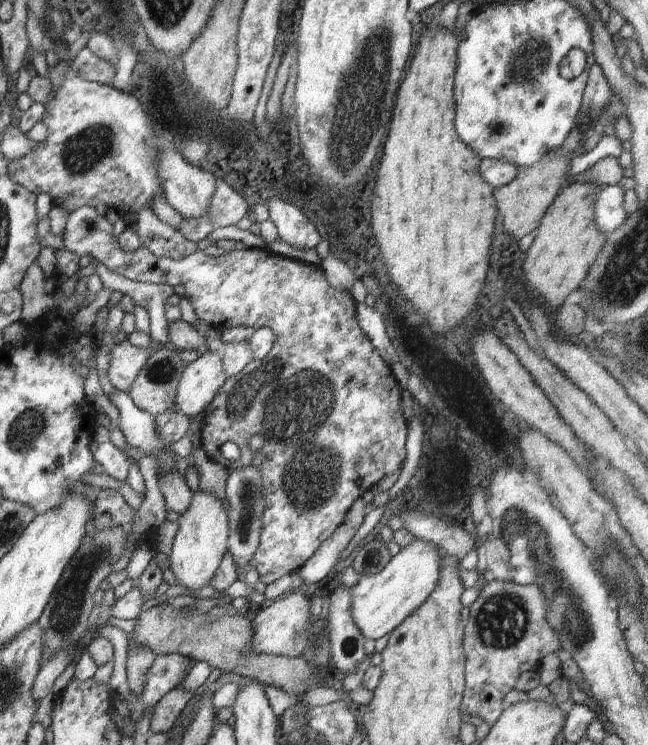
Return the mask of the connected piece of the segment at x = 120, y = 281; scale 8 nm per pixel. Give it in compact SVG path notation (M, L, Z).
M95 259L91 263L94 264L95 274L100 278L104 288L122 293L124 297L128 297L134 304L142 306L148 312L152 340L158 341L160 344L169 342L168 320L165 316L164 306L168 298L174 295L178 289L170 287L168 284L154 285L132 281L111 272Z

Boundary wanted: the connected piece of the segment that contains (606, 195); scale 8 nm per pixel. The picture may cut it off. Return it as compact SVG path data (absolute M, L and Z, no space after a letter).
M607 185L594 200L594 224L604 235L615 232L629 216L624 210L624 192L618 185Z

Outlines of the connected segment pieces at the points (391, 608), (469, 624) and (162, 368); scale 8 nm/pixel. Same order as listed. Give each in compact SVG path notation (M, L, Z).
M414 538L410 544L401 548L401 552L391 558L382 572L374 576L358 574L352 566L346 568L340 582L352 594L352 622L367 641L376 642L386 634L390 635L420 604L428 600L439 580L441 553L432 542Z
M492 580L479 590L478 598L470 608L470 617L464 623L463 650L465 653L465 690L459 712L471 716L475 721L495 724L500 717L502 702L511 692L524 672L539 671L542 659L547 654L559 652L560 642L556 632L550 628L546 612L546 596L534 585L520 585L510 582Z
M177 350L151 351L151 356L130 388L129 396L138 408L160 415L174 407L176 388L187 366Z

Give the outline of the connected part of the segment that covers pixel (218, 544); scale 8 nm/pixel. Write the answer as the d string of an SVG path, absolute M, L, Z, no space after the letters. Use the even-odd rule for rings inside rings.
M201 489L193 493L188 512L184 512L184 516L181 516L178 522L180 526L169 558L171 572L185 593L193 594L210 584L212 576L222 563L222 558L229 552L227 548L229 523L222 502L216 500L214 494Z

